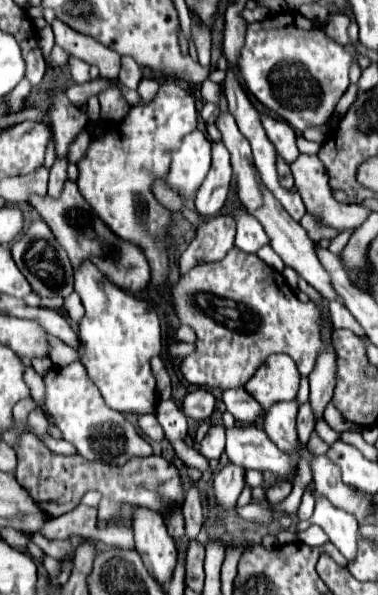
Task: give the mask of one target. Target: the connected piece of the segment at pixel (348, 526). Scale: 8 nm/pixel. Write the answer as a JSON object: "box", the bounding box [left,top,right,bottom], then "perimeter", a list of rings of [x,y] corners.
{"box":[298,495,358,561],"perimeter":[[[322,495],[316,497],[314,515],[307,521],[300,521],[298,532],[306,530],[310,525],[320,525],[330,541],[338,547],[338,551],[350,561],[356,557],[358,543],[358,521],[350,517],[350,513],[342,513],[342,509],[330,505]]]}

